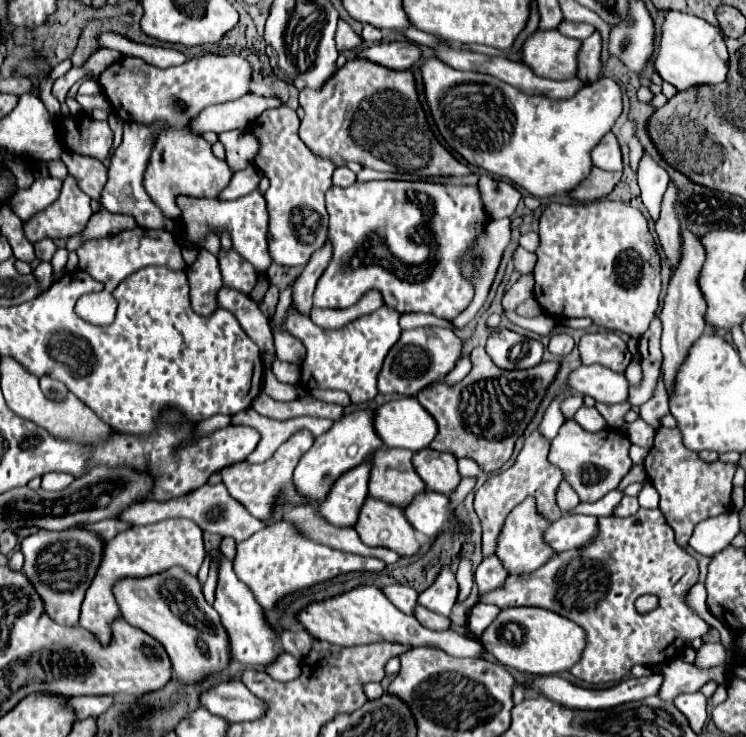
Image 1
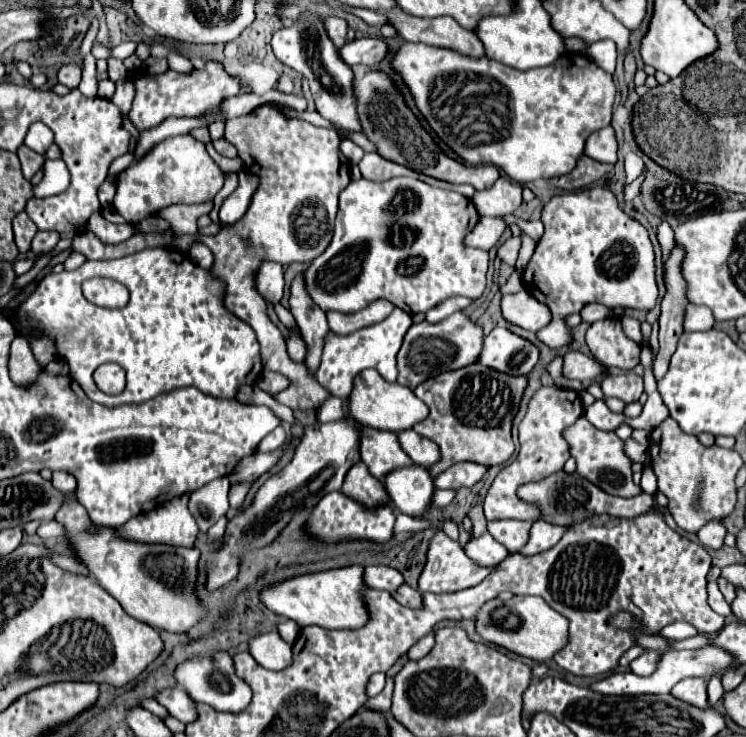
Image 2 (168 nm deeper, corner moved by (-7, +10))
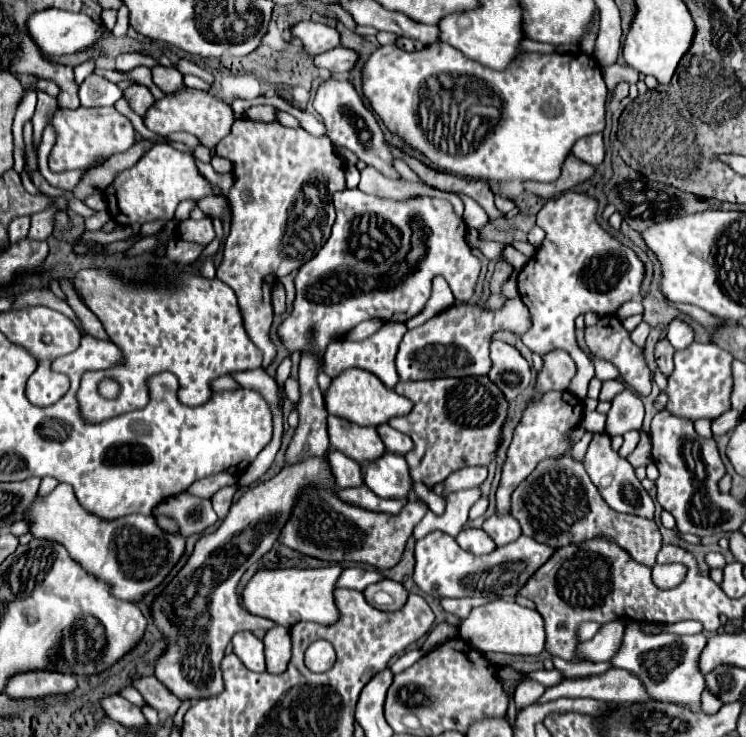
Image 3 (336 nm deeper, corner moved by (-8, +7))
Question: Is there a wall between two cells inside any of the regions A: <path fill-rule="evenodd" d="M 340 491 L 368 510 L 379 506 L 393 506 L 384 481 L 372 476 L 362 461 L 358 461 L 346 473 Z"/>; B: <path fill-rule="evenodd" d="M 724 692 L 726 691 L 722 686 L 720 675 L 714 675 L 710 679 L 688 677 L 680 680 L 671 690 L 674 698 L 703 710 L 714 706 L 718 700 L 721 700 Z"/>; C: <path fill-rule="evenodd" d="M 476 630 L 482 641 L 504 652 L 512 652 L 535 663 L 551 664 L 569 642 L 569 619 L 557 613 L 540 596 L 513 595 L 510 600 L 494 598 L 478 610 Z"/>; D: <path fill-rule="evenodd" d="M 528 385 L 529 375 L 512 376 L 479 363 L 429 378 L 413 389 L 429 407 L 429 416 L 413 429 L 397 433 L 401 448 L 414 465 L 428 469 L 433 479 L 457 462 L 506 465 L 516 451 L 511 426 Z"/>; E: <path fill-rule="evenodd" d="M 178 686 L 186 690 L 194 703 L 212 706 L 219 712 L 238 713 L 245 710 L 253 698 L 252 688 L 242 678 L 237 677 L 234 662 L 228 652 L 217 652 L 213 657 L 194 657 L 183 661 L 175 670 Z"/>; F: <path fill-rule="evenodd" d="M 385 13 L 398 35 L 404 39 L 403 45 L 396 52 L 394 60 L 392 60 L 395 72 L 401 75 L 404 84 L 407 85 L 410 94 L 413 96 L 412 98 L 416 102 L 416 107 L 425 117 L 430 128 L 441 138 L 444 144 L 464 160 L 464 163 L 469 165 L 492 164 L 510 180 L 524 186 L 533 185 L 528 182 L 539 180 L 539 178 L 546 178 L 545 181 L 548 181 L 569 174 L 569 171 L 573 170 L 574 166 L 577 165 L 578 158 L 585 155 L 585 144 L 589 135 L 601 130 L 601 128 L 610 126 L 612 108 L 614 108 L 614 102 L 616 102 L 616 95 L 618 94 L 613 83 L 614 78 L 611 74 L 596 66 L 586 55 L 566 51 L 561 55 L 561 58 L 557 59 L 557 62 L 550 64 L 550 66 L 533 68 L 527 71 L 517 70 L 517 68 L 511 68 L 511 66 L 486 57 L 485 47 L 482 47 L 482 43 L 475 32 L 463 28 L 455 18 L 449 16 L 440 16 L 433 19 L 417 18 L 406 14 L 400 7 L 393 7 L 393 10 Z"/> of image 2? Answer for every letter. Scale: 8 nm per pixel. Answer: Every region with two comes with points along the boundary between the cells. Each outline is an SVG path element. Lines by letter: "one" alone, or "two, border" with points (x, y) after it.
A: one
B: two, border (708, 679), (707, 699), (710, 706)
C: one
D: two, border (411, 429), (430, 439), (438, 448), (439, 458), (428, 469)
E: one
F: two, border (404, 41), (422, 42), (455, 49), (468, 57), (486, 57)

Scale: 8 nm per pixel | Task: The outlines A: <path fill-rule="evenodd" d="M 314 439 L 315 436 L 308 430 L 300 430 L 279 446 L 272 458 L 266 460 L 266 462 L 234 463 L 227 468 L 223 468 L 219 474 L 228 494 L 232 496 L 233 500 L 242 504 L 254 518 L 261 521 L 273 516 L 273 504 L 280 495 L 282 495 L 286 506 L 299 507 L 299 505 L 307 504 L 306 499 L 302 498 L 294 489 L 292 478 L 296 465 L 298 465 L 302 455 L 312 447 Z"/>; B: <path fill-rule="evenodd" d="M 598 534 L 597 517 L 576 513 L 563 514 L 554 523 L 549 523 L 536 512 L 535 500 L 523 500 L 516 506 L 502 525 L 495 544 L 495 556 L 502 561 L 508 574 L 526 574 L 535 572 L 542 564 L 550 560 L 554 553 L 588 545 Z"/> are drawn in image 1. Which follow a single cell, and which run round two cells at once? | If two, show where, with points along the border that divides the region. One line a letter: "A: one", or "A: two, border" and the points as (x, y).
A: one
B: two, border (550, 523), (543, 531), (542, 539), (555, 552)

